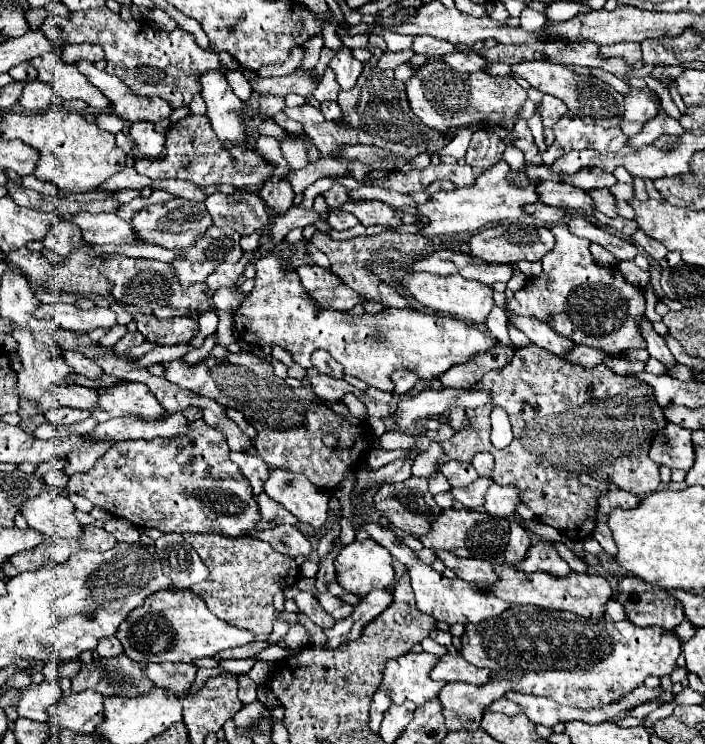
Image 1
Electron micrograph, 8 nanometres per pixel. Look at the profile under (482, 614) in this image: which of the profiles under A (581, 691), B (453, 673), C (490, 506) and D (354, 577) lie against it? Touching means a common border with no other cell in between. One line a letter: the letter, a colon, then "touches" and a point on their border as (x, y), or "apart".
A: touches (488, 617)
B: apart
C: apart
D: touches (383, 547)

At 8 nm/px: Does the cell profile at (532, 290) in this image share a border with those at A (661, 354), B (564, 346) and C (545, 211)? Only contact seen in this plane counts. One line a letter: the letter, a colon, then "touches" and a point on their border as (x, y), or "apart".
A: touches (641, 332)
B: touches (547, 325)
C: touches (558, 221)

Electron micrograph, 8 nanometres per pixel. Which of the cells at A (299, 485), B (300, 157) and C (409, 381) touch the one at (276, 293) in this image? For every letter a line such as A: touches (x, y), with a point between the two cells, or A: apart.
A: apart
B: apart
C: touches (401, 369)

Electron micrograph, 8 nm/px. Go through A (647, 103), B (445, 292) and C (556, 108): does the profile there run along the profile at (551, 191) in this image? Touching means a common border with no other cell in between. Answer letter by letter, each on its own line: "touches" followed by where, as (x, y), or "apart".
A: apart
B: apart
C: apart

